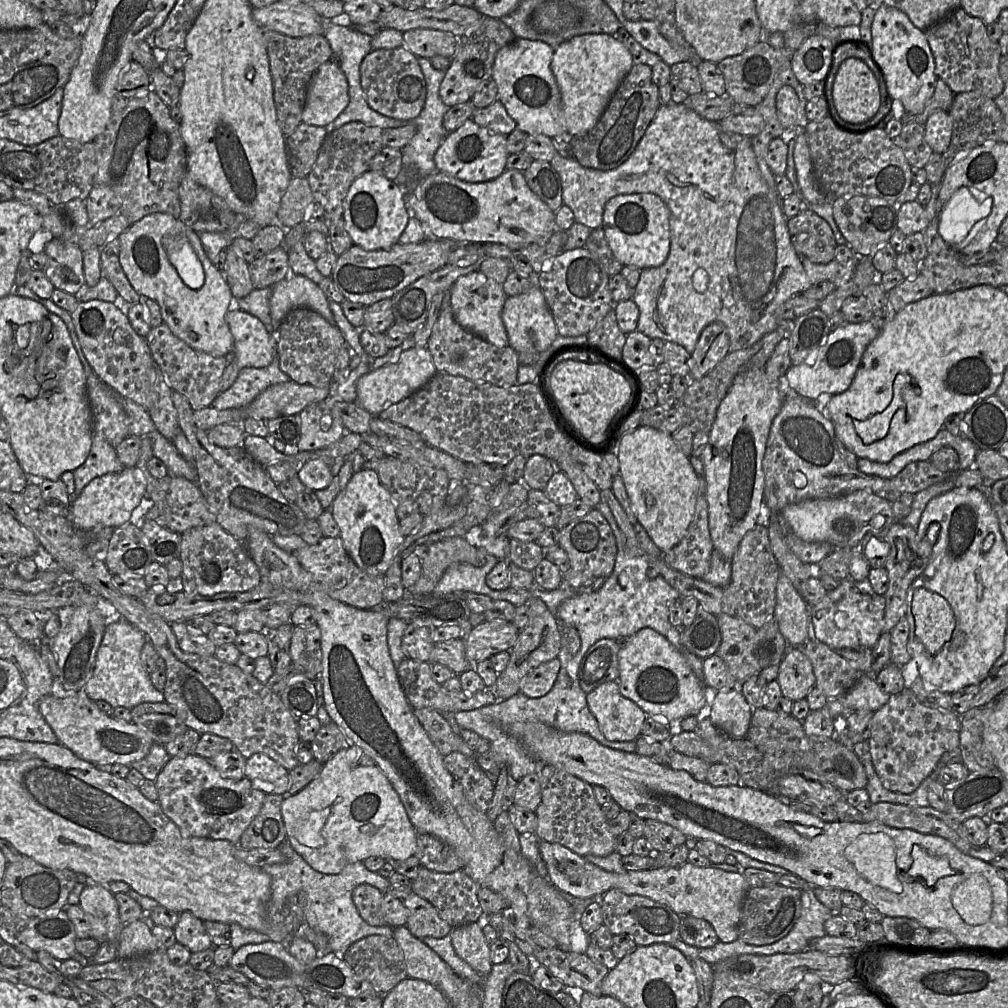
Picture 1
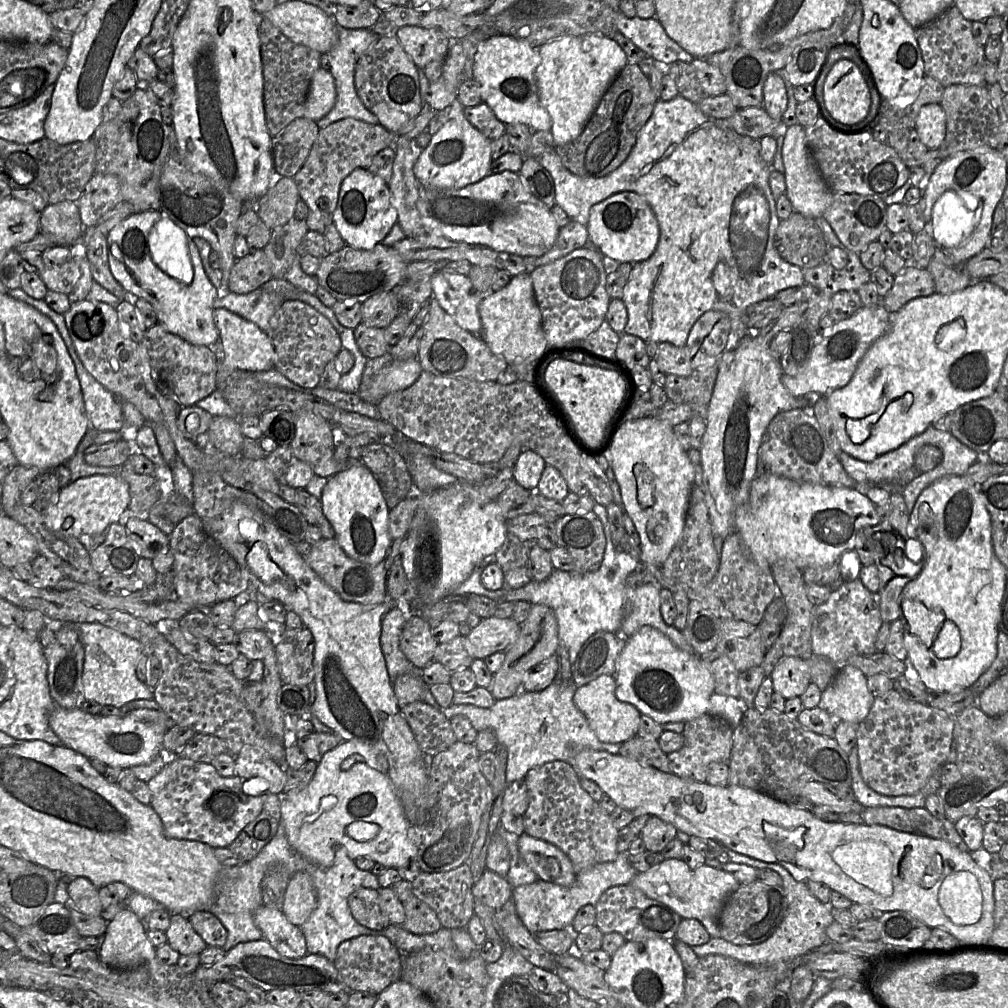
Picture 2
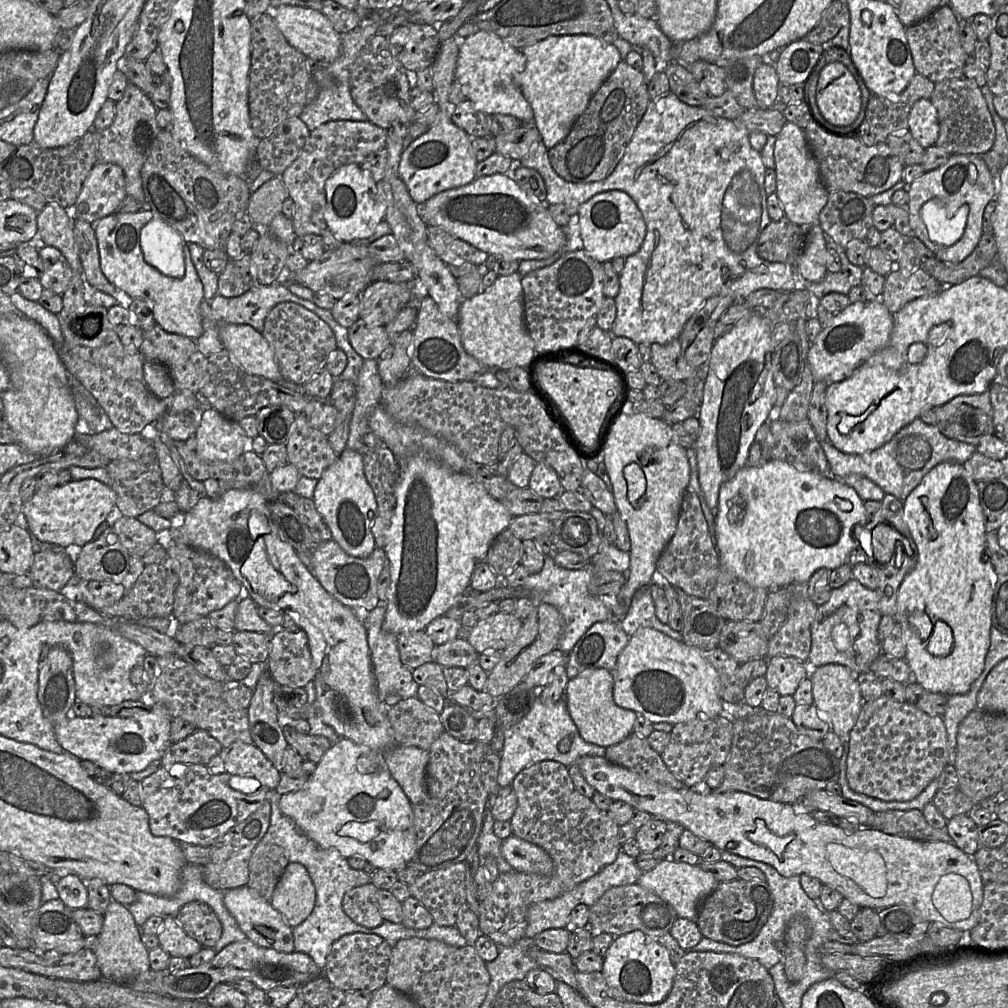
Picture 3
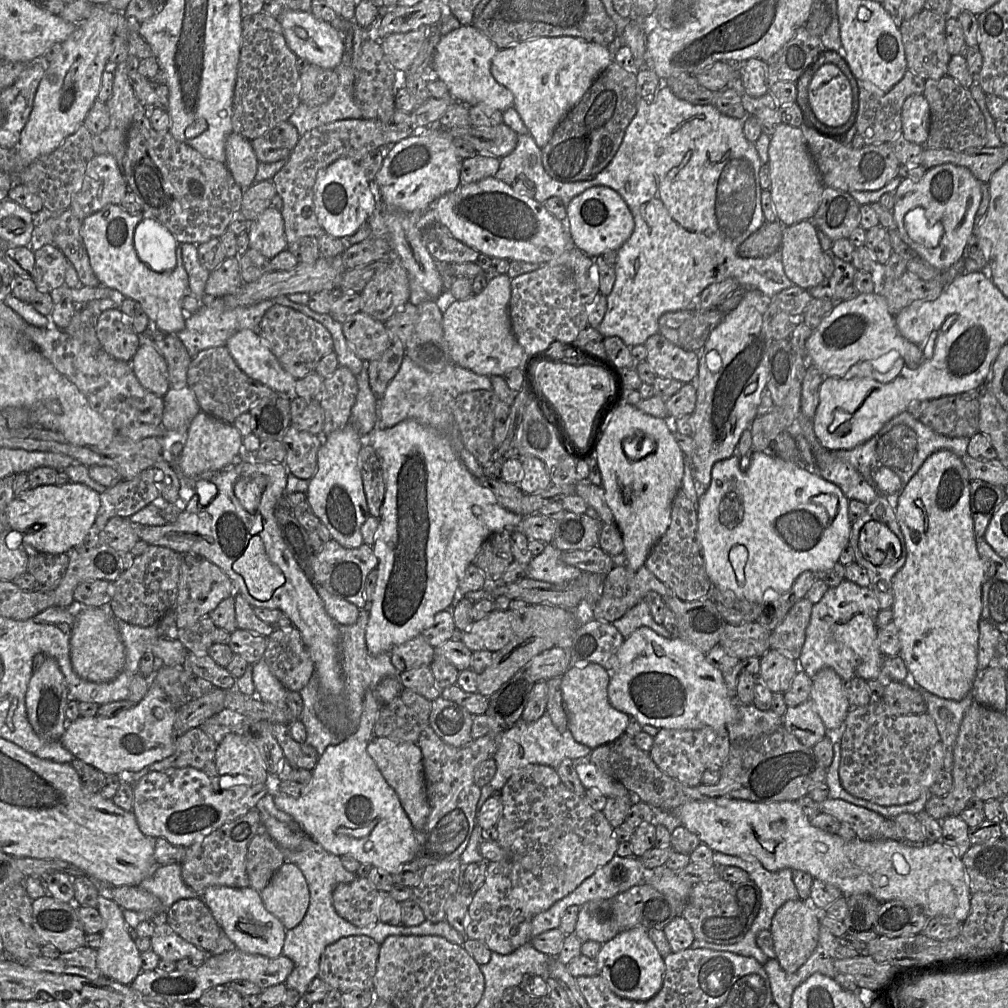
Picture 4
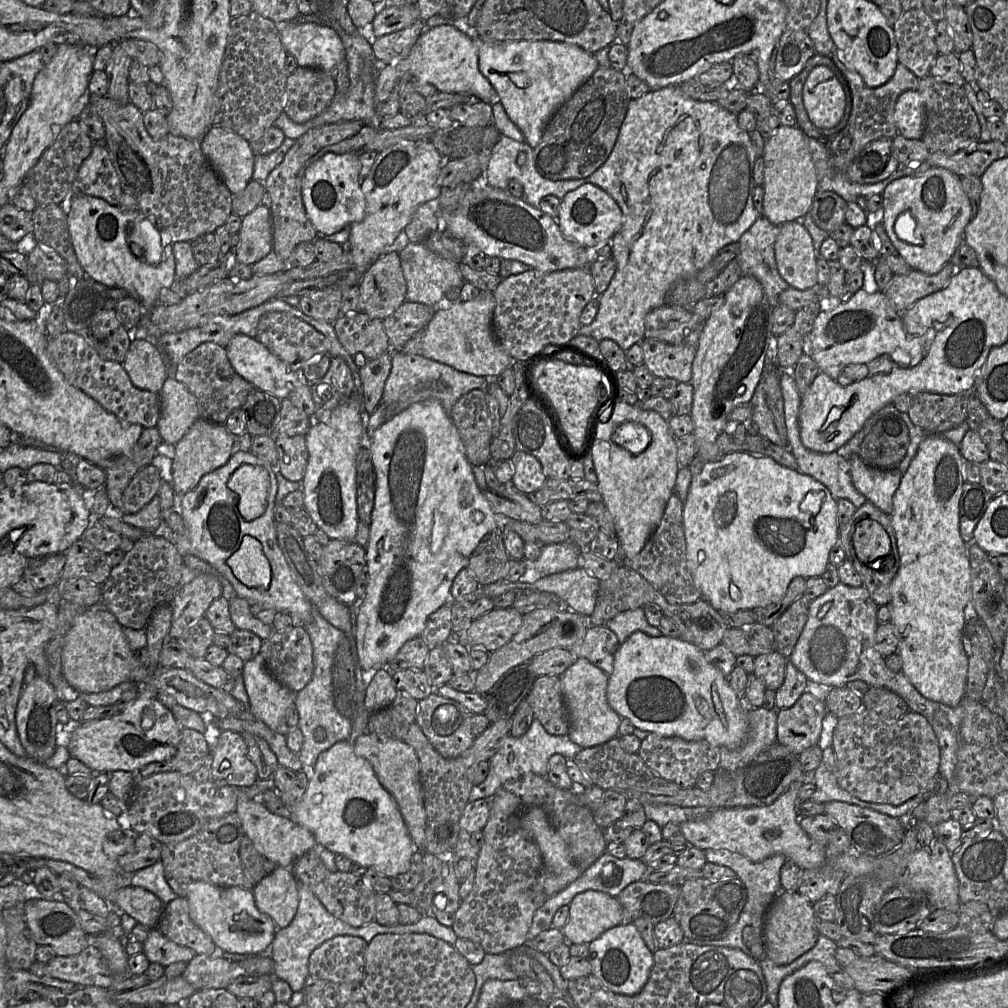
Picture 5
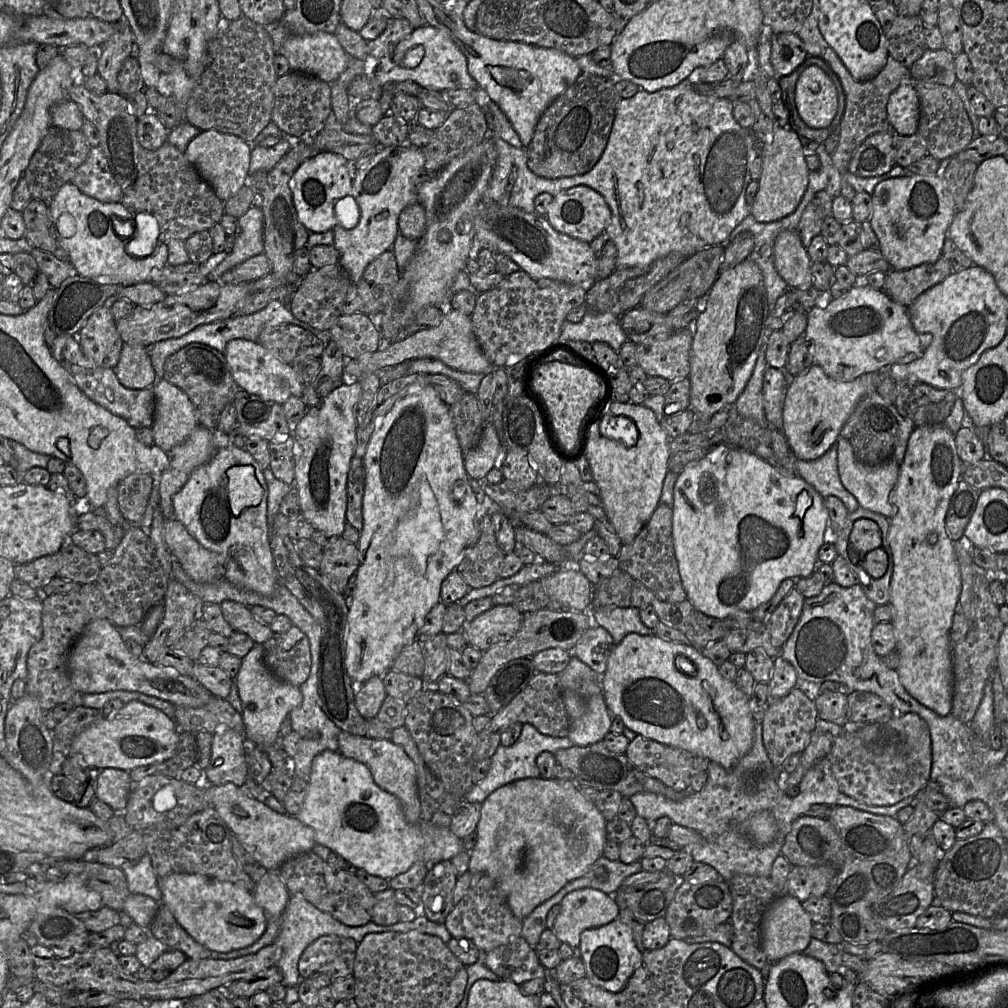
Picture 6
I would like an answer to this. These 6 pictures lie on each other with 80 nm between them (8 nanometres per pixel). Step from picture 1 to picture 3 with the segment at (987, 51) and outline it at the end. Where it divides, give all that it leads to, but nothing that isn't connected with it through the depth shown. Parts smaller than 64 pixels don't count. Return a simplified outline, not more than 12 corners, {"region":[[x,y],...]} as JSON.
{"region":[[942,5],[906,28],[915,70],[964,78],[960,18]]}

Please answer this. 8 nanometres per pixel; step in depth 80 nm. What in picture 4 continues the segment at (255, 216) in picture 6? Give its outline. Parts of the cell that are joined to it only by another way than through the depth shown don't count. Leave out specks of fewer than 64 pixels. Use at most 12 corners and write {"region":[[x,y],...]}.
{"region":[[279,210],[247,229],[249,248],[271,259],[288,249]]}

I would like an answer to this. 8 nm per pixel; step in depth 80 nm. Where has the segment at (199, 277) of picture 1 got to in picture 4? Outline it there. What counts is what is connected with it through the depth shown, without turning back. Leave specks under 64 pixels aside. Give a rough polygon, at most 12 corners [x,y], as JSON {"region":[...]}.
{"region":[[153,218],[135,228],[139,259],[172,271],[180,246]]}

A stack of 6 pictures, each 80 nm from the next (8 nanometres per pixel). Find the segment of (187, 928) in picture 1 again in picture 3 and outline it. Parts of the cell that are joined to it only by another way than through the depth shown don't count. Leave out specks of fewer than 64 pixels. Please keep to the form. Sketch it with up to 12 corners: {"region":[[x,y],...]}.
{"region":[[166,916],[159,947],[171,957],[189,958],[203,946],[188,936],[175,916]]}

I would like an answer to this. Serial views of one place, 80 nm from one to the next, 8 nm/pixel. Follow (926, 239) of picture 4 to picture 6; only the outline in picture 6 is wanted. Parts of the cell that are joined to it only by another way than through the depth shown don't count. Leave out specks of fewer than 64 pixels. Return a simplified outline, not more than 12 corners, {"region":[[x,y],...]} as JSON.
{"region":[[943,179],[878,183],[867,220],[895,271],[936,262],[957,213]]}

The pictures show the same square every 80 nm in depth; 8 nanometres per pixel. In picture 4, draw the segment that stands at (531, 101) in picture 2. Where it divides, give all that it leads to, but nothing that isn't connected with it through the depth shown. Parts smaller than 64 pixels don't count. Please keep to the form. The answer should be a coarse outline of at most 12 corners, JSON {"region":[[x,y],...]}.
{"region":[[473,25],[443,35],[432,66],[450,95],[501,112],[498,47]]}

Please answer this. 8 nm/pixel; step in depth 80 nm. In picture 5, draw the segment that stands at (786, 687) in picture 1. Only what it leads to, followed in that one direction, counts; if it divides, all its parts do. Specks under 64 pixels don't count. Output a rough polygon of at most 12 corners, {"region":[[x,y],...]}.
{"region":[[776,650],[754,658],[767,689],[784,682],[789,659]]}

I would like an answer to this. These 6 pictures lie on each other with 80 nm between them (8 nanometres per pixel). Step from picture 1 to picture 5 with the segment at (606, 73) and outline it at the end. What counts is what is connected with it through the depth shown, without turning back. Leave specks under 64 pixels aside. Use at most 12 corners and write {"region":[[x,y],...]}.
{"region":[[472,37],[479,70],[532,148],[599,68],[550,40]]}

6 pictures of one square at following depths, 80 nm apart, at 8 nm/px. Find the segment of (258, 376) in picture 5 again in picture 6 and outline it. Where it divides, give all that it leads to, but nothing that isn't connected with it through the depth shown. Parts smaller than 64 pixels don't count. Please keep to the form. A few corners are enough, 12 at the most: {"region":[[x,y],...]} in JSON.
{"region":[[259,342],[224,355],[246,392],[280,404],[302,397],[295,370]]}

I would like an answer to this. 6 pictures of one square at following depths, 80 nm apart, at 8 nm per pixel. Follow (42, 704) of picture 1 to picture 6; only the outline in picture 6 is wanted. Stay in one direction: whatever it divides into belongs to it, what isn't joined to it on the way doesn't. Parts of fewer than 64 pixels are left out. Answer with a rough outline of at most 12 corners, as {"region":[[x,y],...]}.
{"region":[[139,701],[85,728],[68,753],[129,773],[173,757],[173,719]]}

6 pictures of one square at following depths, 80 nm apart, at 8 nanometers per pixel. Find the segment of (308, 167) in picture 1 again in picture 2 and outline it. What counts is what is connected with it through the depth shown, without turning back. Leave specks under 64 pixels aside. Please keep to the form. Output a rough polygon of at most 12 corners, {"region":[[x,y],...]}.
{"region":[[305,117],[272,138],[276,177],[293,178],[320,128]]}

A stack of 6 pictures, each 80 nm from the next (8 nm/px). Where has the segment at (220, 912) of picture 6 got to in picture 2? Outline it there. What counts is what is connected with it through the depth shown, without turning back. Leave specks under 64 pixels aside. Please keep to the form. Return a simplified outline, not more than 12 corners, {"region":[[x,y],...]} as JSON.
{"region":[[261,905],[253,920],[281,955],[308,954],[303,932],[281,910]]}

